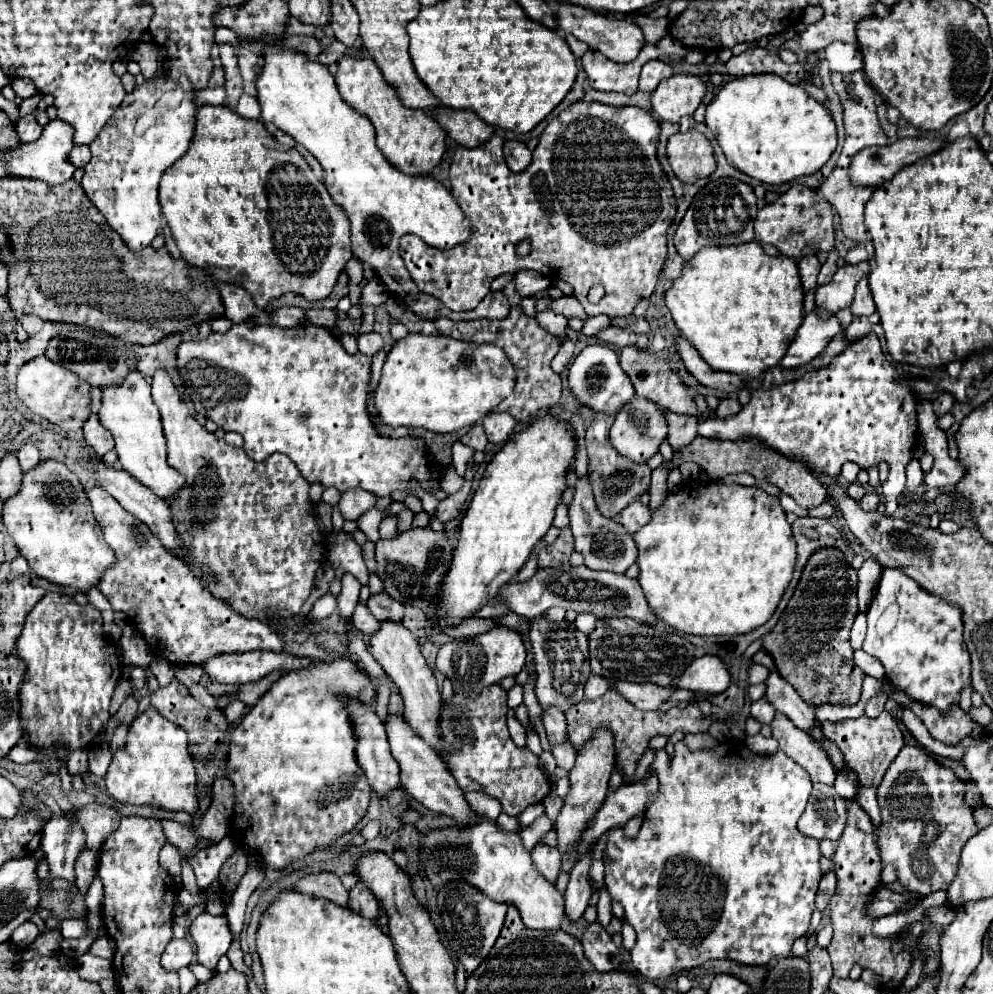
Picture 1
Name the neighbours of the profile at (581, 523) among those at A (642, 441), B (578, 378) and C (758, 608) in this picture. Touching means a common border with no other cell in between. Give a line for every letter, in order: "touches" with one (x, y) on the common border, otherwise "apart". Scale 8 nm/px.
A: apart
B: apart
C: touches (636, 547)

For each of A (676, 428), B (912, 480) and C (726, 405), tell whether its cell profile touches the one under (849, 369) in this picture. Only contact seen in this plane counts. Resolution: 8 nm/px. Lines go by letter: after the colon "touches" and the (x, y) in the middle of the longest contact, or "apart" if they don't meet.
A: touches (696, 427)
B: touches (905, 474)
C: touches (730, 416)

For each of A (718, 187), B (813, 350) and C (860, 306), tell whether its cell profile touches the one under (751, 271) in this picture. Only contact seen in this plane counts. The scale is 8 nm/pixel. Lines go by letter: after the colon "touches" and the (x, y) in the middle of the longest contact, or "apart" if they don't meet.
A: touches (719, 245)
B: touches (792, 340)
C: apart

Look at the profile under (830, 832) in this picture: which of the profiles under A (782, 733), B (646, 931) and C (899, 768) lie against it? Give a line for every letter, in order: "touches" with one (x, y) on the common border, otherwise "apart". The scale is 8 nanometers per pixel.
A: touches (823, 783)
B: touches (800, 816)
C: apart

